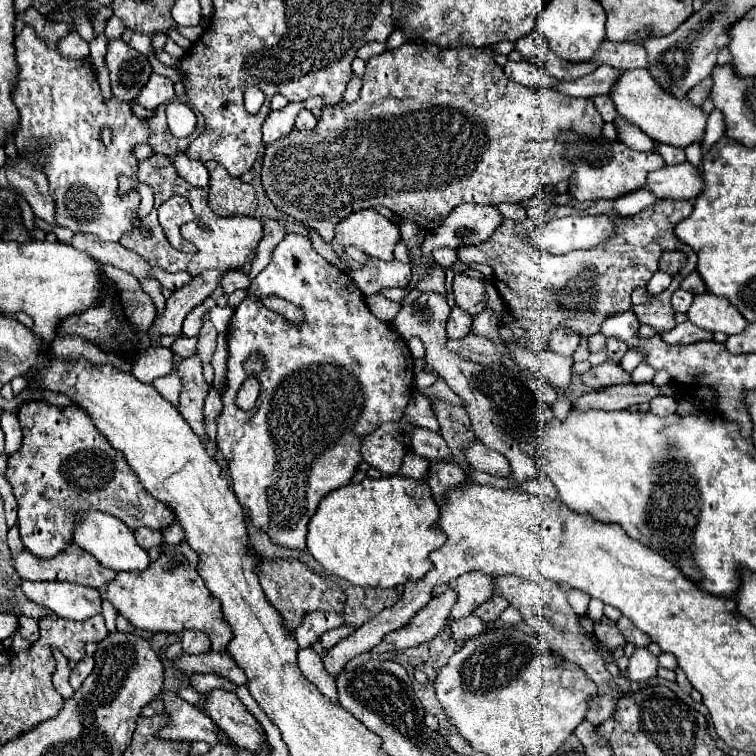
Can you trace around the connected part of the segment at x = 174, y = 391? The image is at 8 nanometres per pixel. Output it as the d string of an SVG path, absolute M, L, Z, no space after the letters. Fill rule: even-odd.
M176 372L168 374L168 376L162 376L162 378L156 378L154 380L154 388L160 392L160 396L168 402L172 402L176 408L178 408L178 394L182 390L182 382L178 378Z

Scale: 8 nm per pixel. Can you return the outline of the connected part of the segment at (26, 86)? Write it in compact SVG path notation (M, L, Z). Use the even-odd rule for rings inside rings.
M24 26L22 32L16 36L16 60L18 60L18 84L14 102L20 110L20 124L18 134L14 136L16 148L22 156L26 156L30 162L34 162L34 152L44 152L38 160L38 166L42 166L50 192L56 204L56 222L58 226L70 228L72 232L88 232L98 236L100 240L118 242L120 236L130 232L134 228L134 220L138 216L140 206L140 194L138 188L130 188L126 194L118 192L118 178L126 176L136 182L136 168L138 158L134 156L134 146L148 144L150 128L148 118L138 118L132 112L132 102L116 100L114 96L106 102L100 84L98 84L98 72L92 66L92 58L86 56L82 60L68 60L64 58L58 48L48 48L46 40L36 34L32 26ZM102 130L110 130L110 142L106 144L102 140Z

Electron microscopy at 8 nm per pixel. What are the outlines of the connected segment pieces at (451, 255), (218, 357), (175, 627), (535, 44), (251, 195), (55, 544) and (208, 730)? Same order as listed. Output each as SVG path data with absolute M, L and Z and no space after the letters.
M438 248L432 252L434 254L434 260L436 264L440 264L442 268L450 268L452 264L458 262L458 254L454 248Z
M218 334L216 340L216 352L212 356L212 366L214 366L214 388L222 392L226 386L226 360L228 360L228 340L226 334Z
M182 540L180 544L162 544L160 558L144 572L120 572L104 594L114 608L136 628L150 632L182 632L188 628L206 632L212 640L212 650L226 650L232 640L232 630L224 620L220 600L210 596L204 580L198 574L200 556Z
M534 28L532 32L528 32L528 36L520 38L514 48L528 60L540 60L548 54L548 42L544 40L544 34L540 32L540 28Z
M206 162L210 172L210 208L218 216L254 216L256 192L252 184L244 184L240 178L232 178L224 166Z
M28 402L18 410L24 432L22 448L8 458L6 478L18 500L18 526L24 546L40 556L52 558L72 542L72 516L82 510L100 510L120 518L130 530L142 526L162 530L174 522L172 512L152 500L140 478L128 468L122 452L116 452L96 430L80 408Z
M162 692L162 702L168 714L168 724L158 732L162 740L204 740L210 746L218 744L216 724L208 718L206 712L182 700L176 692Z

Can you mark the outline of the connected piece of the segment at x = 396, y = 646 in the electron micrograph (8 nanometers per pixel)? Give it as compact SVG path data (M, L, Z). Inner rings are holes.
M452 588L442 596L434 596L424 608L416 612L416 616L404 628L398 628L396 632L384 636L384 640L372 652L394 652L432 640L446 628L454 602L456 592Z

